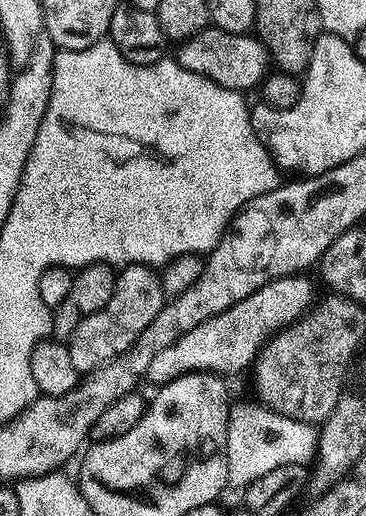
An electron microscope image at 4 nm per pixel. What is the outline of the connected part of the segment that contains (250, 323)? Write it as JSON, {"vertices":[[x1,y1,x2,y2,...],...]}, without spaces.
{"vertices":[[305,274,289,275,283,279,272,281,256,293,244,297,244,301,236,301,224,313,216,313,216,317,208,317,204,325,196,325,180,337,168,349,156,353,148,365,145,378,151,379,154,385,171,383,185,375,195,373,213,373,219,377,238,375,249,368,258,357,259,349,275,331,298,319,311,306,310,283]]}

